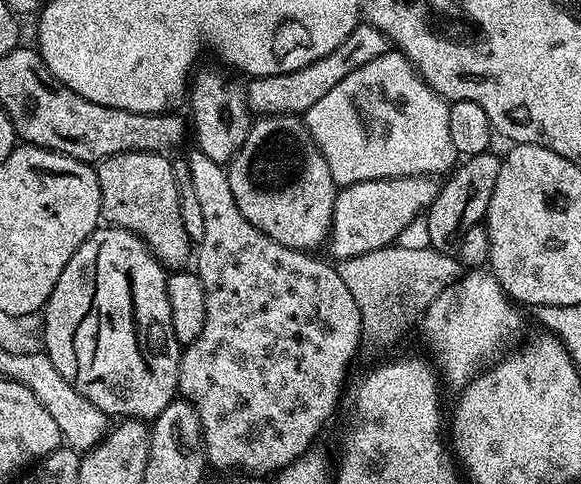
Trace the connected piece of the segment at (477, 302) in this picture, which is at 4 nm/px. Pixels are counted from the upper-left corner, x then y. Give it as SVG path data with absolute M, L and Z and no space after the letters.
M489 270L467 271L454 285L448 286L425 308L420 316L422 332L426 335L431 350L434 351L433 359L436 361L441 375L445 379L447 376L452 383L458 384L457 386L462 386L467 383L468 378L477 376L480 369L489 369L503 355L502 347L509 340L516 339L518 331L522 328L522 316L517 310L519 311L510 297L506 295L493 272Z

